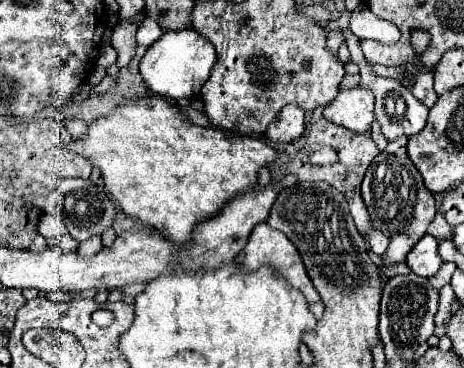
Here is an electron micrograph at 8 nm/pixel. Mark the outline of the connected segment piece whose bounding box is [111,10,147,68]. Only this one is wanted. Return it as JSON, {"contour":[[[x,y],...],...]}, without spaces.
{"contour":[[[139,12],[133,20],[121,20],[121,24],[115,26],[113,36],[111,36],[111,46],[117,50],[117,64],[123,68],[129,64],[129,60],[135,56],[135,32],[139,22],[143,22],[143,18],[147,16],[147,12]]]}

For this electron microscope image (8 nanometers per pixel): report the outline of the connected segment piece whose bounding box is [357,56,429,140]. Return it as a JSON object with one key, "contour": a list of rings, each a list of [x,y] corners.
{"contour":[[[359,56],[361,60],[357,60],[359,64],[359,74],[361,74],[361,82],[375,94],[375,120],[379,122],[381,126],[381,134],[387,138],[387,140],[395,140],[397,136],[413,136],[413,134],[419,134],[427,122],[427,106],[423,106],[419,100],[415,100],[415,96],[405,88],[401,86],[397,80],[393,78],[379,78],[375,76],[365,58]]]}

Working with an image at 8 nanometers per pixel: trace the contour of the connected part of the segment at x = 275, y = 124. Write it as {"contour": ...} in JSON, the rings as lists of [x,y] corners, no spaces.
{"contour":[[[287,104],[271,122],[271,126],[265,130],[265,136],[275,142],[291,142],[293,138],[299,138],[303,132],[305,132],[305,112],[295,104]]]}

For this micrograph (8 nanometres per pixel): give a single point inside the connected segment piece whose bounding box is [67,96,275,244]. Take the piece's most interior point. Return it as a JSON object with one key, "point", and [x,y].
{"point":[169,173]}

